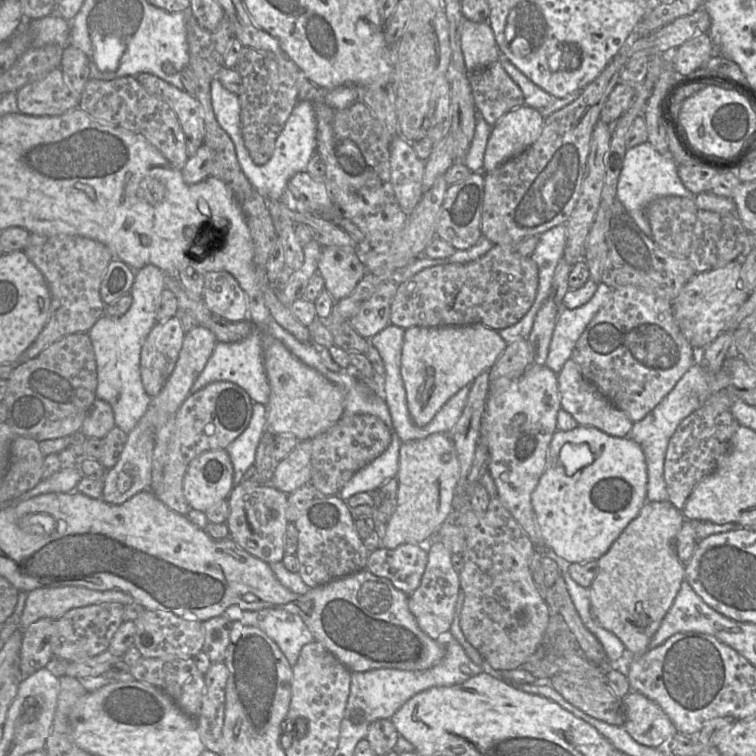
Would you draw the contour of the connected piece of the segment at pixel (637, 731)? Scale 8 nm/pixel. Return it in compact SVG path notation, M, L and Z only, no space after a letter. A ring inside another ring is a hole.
M631 690L623 699L624 729L638 743L657 748L678 733L673 722L654 701Z

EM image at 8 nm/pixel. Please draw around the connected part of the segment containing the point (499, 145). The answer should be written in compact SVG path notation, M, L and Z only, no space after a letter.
M515 108L493 126L484 154L482 172L487 173L521 154L541 135L544 117L534 108Z

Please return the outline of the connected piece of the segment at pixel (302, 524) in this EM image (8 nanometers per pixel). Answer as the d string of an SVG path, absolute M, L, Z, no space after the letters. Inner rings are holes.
M339 495L317 498L294 524L299 532L295 554L300 567L298 574L309 588L366 569L370 552L356 531L351 508Z

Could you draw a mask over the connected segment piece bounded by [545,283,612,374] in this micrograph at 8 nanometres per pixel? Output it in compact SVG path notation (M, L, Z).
M599 283L592 298L575 309L559 306L545 365L558 374L572 356L575 344L609 297L612 288Z

